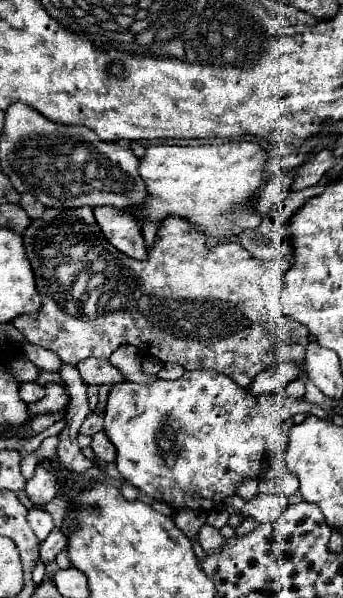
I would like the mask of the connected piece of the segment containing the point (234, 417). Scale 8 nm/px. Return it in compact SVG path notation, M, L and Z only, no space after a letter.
M217 370L185 372L179 380L157 380L151 386L125 382L113 386L105 410L105 434L117 448L117 470L155 502L179 510L213 510L229 496L237 496L237 486L245 478L259 478L265 462L265 434L271 420L261 412L259 402L247 388L237 386Z

